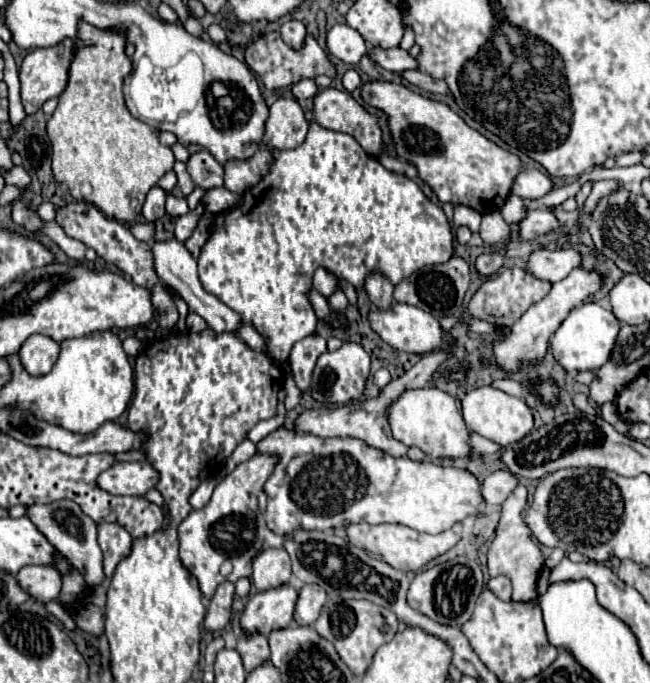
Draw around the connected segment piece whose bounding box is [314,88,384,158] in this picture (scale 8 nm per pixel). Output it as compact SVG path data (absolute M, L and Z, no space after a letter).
M326 88L326 90L318 92L314 98L314 118L318 124L322 124L328 130L346 132L346 134L354 136L358 140L358 144L362 144L362 148L370 156L378 158L384 154L384 142L382 142L382 130L378 126L378 118L374 114L366 112L366 108L362 104L358 104L346 90Z

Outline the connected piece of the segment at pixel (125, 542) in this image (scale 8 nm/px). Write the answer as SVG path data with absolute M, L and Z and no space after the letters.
M102 522L98 524L98 544L104 554L104 574L106 578L112 578L118 562L124 560L132 550L132 536L124 528L118 528L118 524Z

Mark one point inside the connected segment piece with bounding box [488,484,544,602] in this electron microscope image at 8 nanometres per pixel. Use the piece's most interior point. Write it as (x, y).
(514, 552)

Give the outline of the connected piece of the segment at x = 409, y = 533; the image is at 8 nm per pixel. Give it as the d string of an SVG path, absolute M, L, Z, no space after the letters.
M358 522L358 524L350 524L346 528L348 540L350 544L366 550L370 556L388 562L392 568L402 570L402 572L416 572L420 570L424 564L428 564L430 560L442 556L444 552L448 552L452 546L458 544L460 534L462 534L462 524L454 524L450 530L446 530L444 534L420 534L408 526L402 524L368 524L368 522Z

